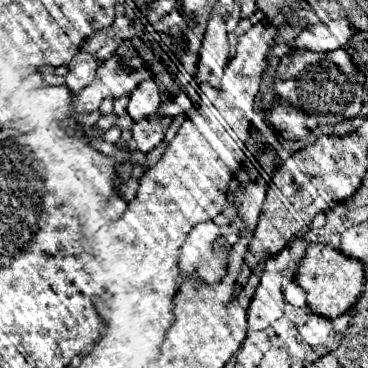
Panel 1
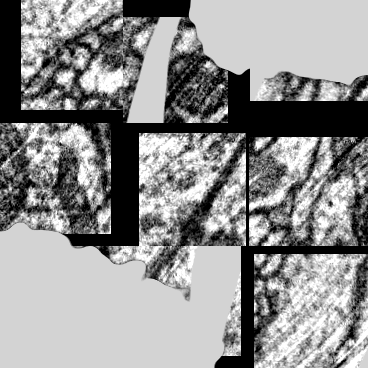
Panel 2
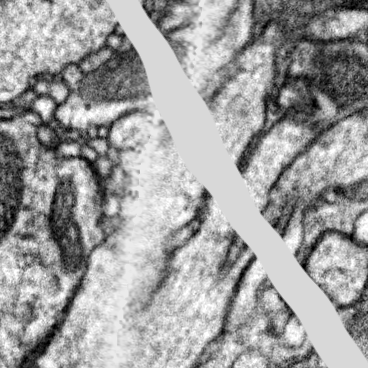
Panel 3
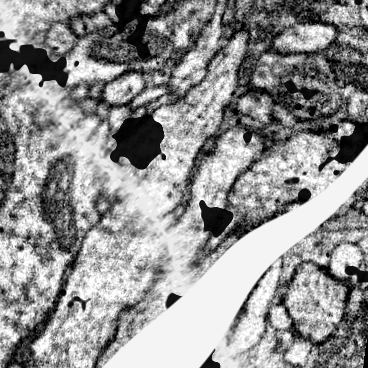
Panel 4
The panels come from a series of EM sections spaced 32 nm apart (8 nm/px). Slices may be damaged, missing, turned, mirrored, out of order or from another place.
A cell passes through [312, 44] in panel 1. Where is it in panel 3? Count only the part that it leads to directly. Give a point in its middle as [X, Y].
[344, 22]

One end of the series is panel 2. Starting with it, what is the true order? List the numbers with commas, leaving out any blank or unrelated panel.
2, 3, 4, 1

